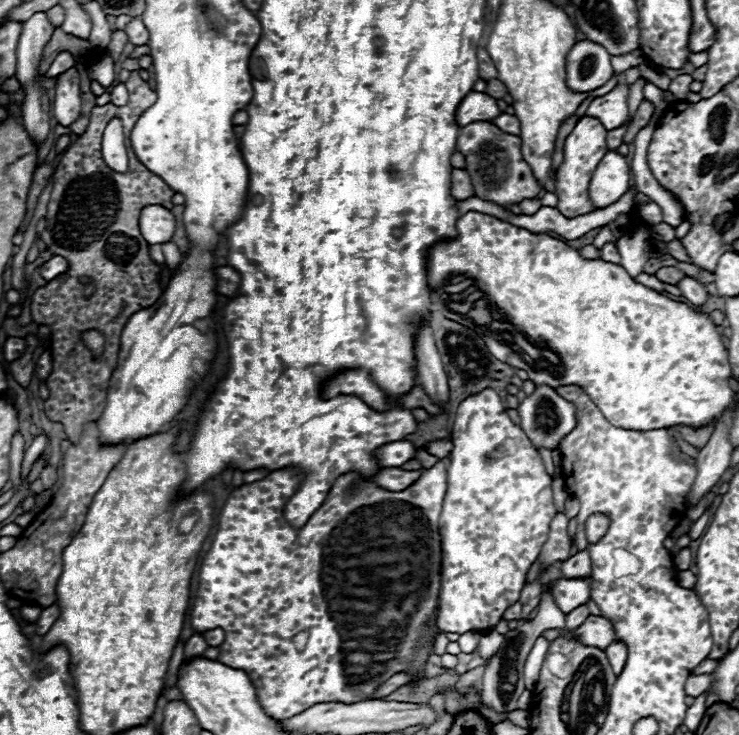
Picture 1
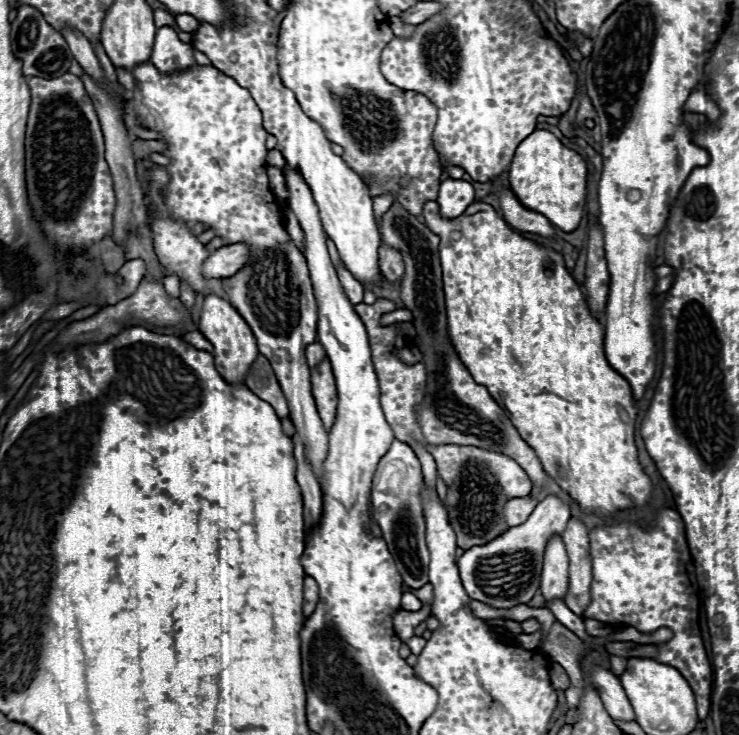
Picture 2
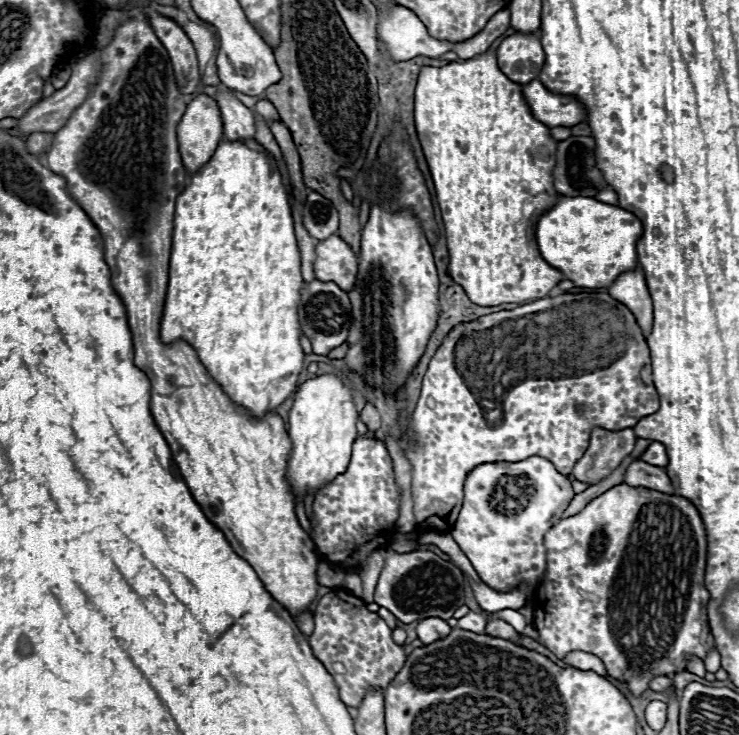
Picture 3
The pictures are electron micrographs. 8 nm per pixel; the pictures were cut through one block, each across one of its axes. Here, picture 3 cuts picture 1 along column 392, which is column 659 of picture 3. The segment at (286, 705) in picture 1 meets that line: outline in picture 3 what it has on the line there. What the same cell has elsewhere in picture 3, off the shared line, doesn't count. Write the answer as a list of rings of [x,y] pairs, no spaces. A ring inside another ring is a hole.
[[[618,484],[618,486],[610,488],[608,492],[600,494],[598,498],[594,498],[592,502],[588,502],[578,514],[574,514],[570,518],[562,518],[556,526],[552,526],[548,530],[548,534],[544,536],[544,546],[546,546],[548,570],[546,570],[546,576],[532,598],[532,602],[538,602],[536,608],[540,608],[540,610],[534,610],[534,628],[540,632],[542,644],[550,652],[554,652],[558,658],[564,658],[572,650],[596,654],[598,658],[602,658],[602,662],[608,670],[608,676],[612,676],[620,682],[626,682],[630,686],[632,694],[640,696],[648,688],[650,678],[658,676],[658,674],[666,674],[666,676],[676,674],[678,670],[686,668],[686,662],[692,656],[704,658],[708,648],[714,646],[714,638],[710,636],[710,626],[708,626],[708,616],[706,616],[706,606],[710,600],[710,592],[706,590],[706,584],[704,584],[706,548],[708,548],[706,530],[704,530],[704,522],[700,518],[700,512],[696,510],[696,506],[688,498],[662,494],[662,492],[644,488],[644,486]]]

